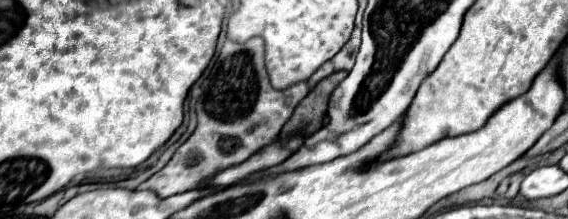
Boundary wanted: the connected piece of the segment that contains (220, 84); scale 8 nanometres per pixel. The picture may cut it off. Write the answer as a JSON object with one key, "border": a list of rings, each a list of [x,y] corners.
{"border":[[[251,39],[241,45],[225,41],[217,63],[211,69],[211,77],[203,83],[203,95],[195,107],[199,123],[193,135],[175,151],[173,159],[157,171],[157,175],[149,177],[137,189],[149,189],[159,197],[191,191],[205,177],[245,161],[281,133],[281,127],[289,121],[293,109],[309,93],[309,89],[307,83],[297,83],[289,89],[275,91],[265,71],[263,51],[261,39]]]}

